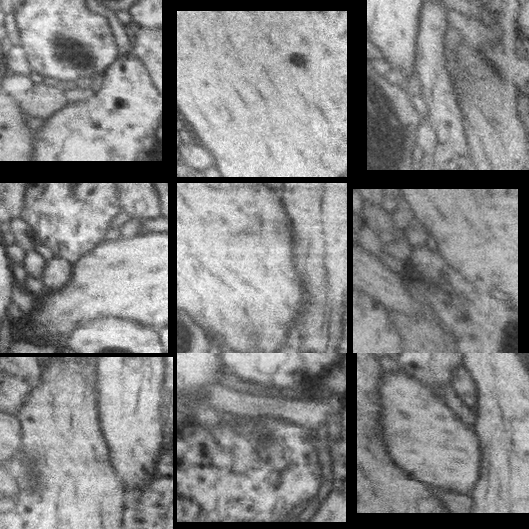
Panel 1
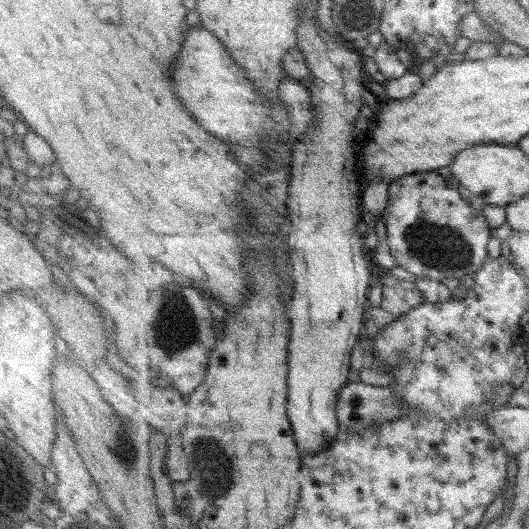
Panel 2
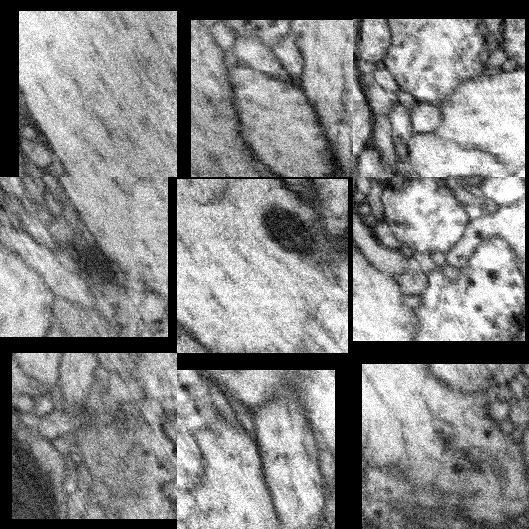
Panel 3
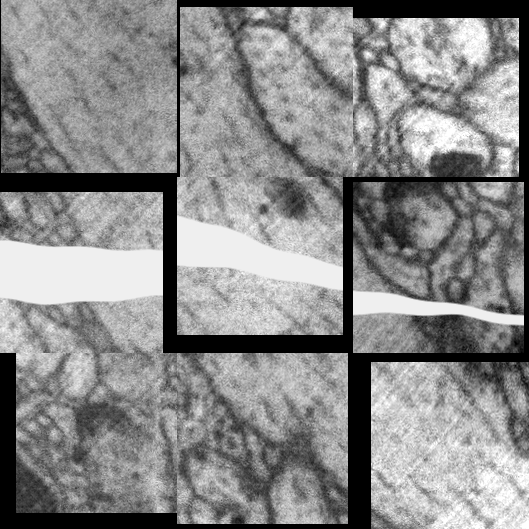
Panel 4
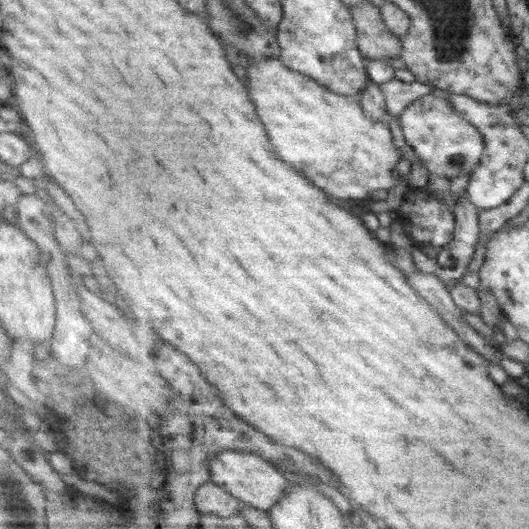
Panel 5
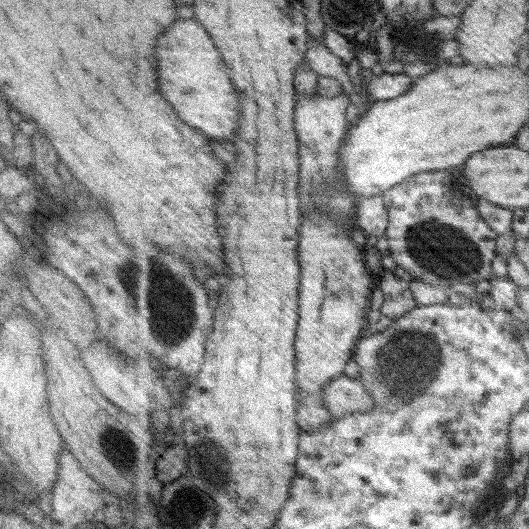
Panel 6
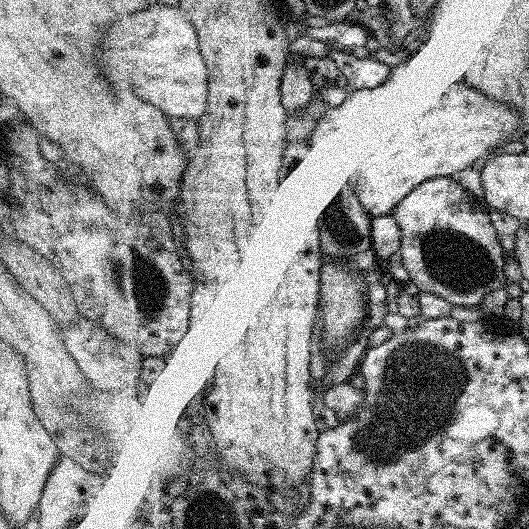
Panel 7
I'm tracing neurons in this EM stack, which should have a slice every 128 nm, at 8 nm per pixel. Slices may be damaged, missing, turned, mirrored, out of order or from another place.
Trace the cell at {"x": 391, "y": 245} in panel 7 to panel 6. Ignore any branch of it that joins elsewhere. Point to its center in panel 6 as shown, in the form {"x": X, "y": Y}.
{"x": 372, "y": 217}

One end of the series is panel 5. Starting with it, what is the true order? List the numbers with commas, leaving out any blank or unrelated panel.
5, 4, 3, 1, 2, 6, 7

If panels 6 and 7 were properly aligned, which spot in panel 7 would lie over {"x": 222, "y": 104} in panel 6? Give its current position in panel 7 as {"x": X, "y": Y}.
{"x": 206, "y": 92}

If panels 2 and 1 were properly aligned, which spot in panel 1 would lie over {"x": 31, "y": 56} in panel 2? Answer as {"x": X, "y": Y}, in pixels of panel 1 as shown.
{"x": 201, "y": 66}

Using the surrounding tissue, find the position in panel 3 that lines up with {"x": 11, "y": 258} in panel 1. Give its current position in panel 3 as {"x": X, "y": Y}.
{"x": 367, "y": 94}

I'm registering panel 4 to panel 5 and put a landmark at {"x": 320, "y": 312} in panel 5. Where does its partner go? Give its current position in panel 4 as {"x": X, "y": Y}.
{"x": 309, "y": 307}

